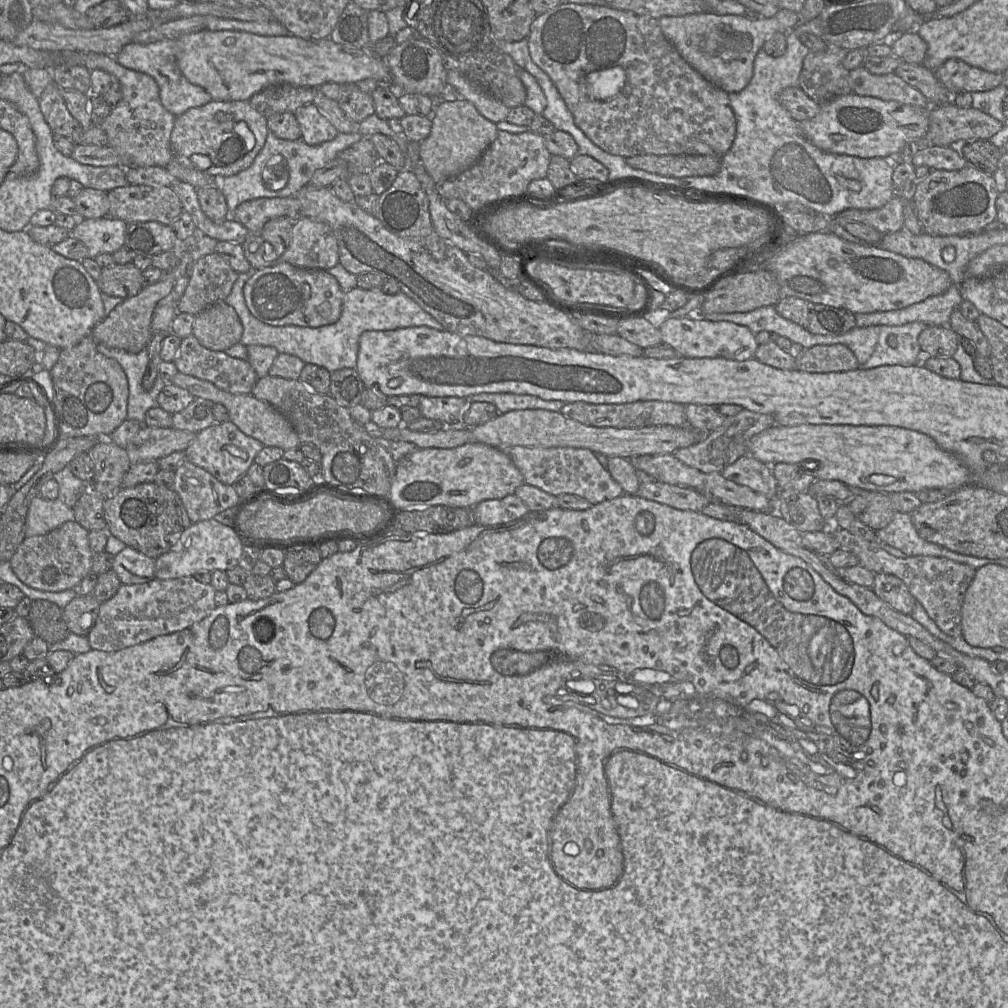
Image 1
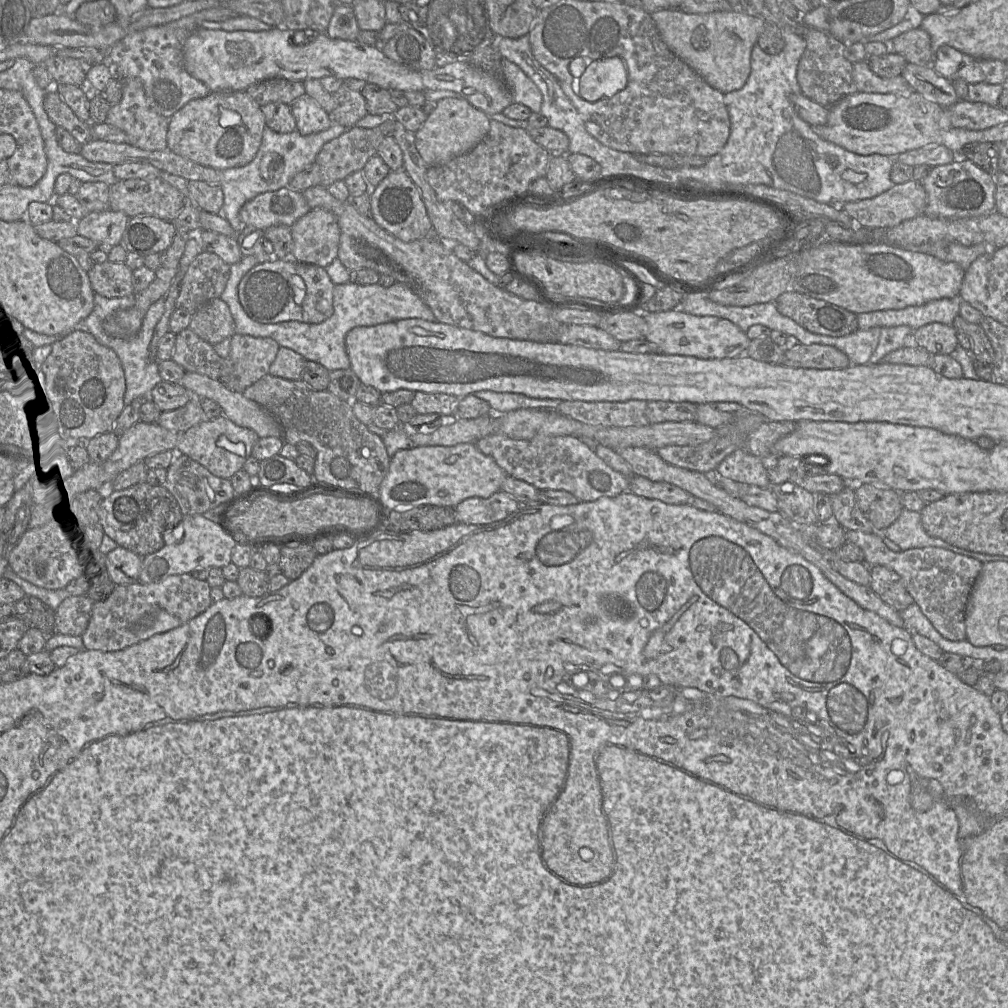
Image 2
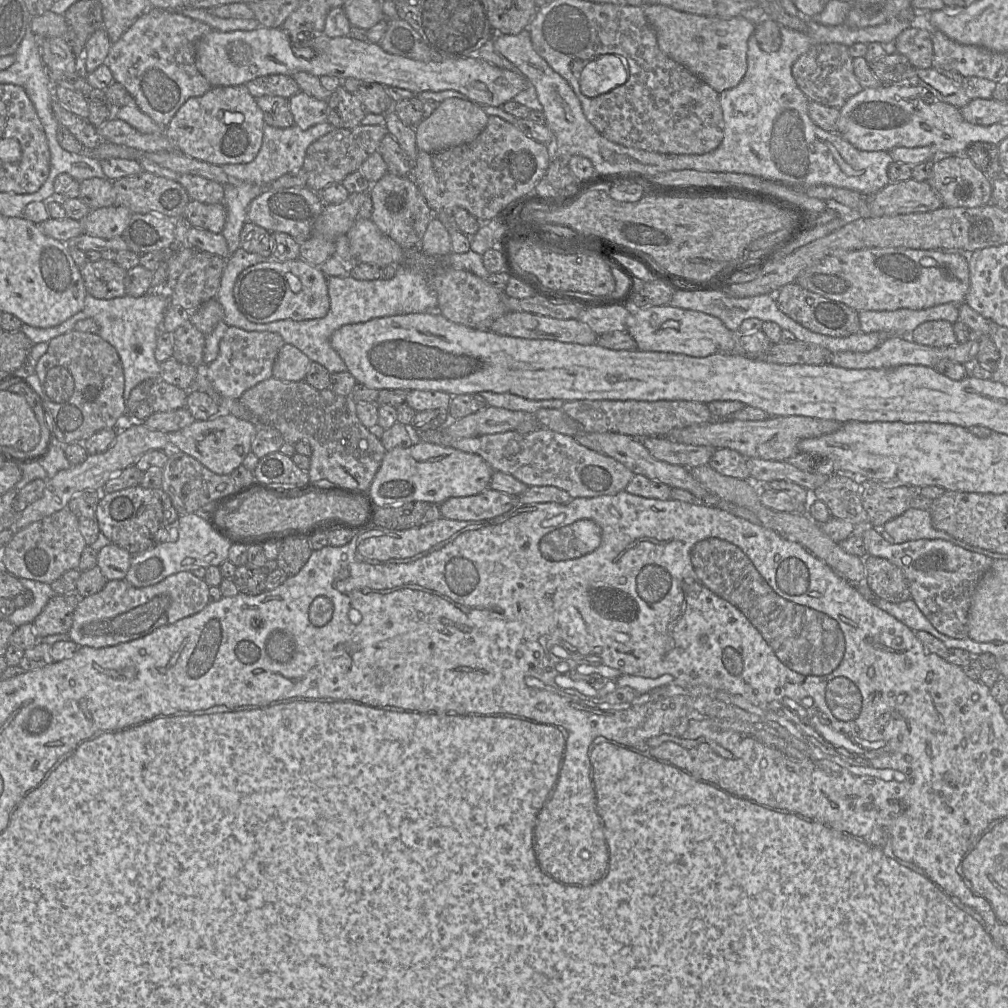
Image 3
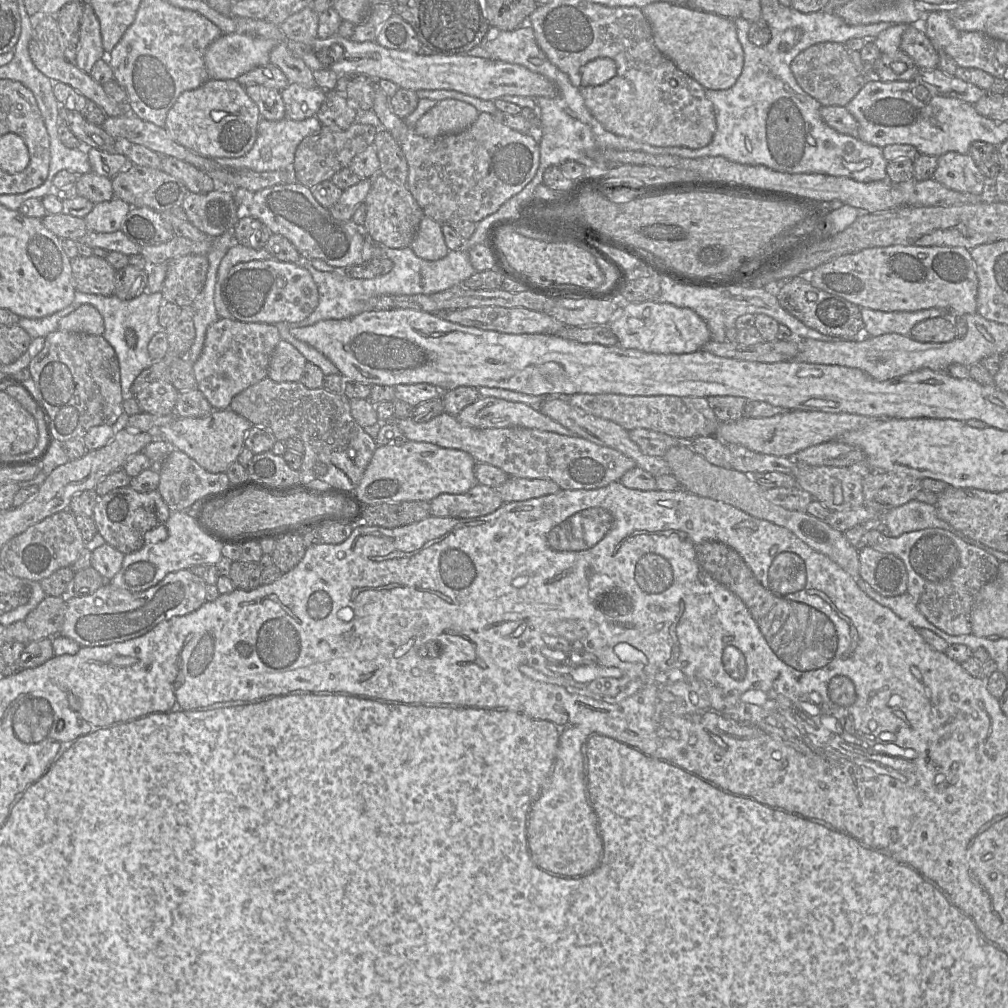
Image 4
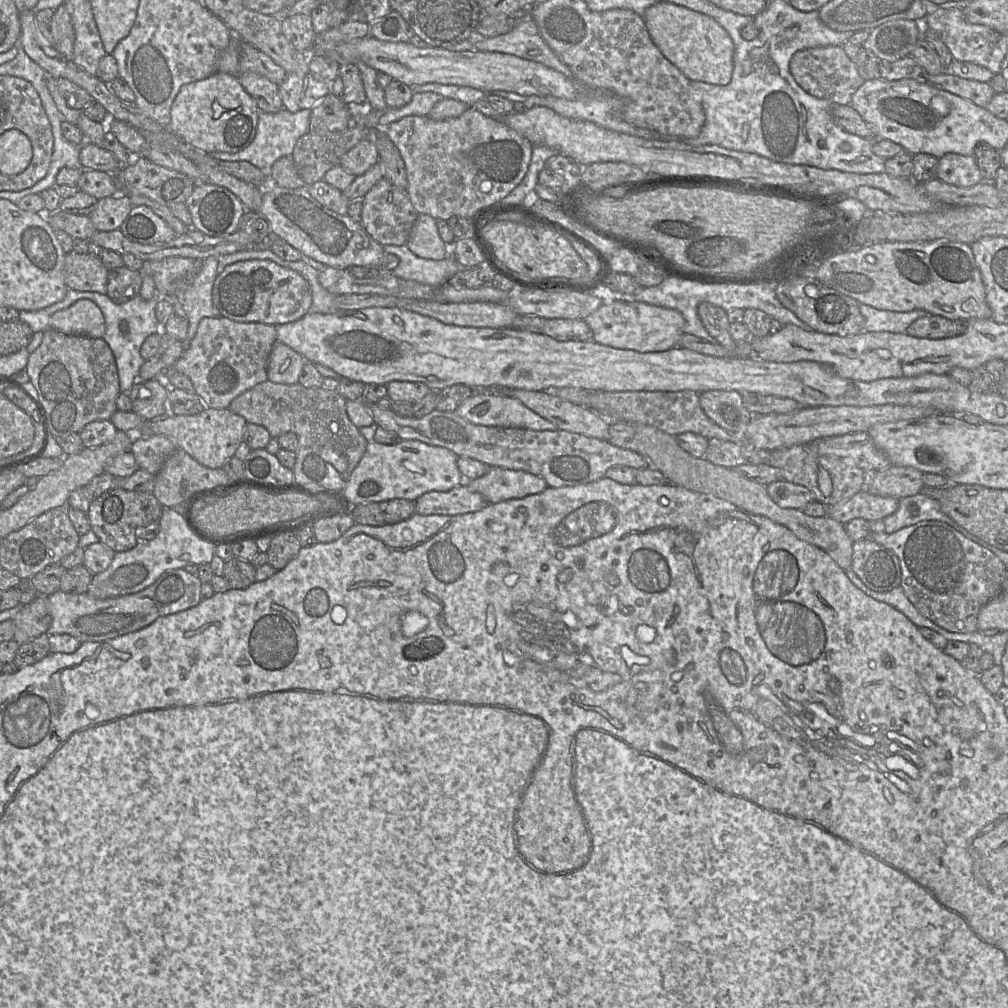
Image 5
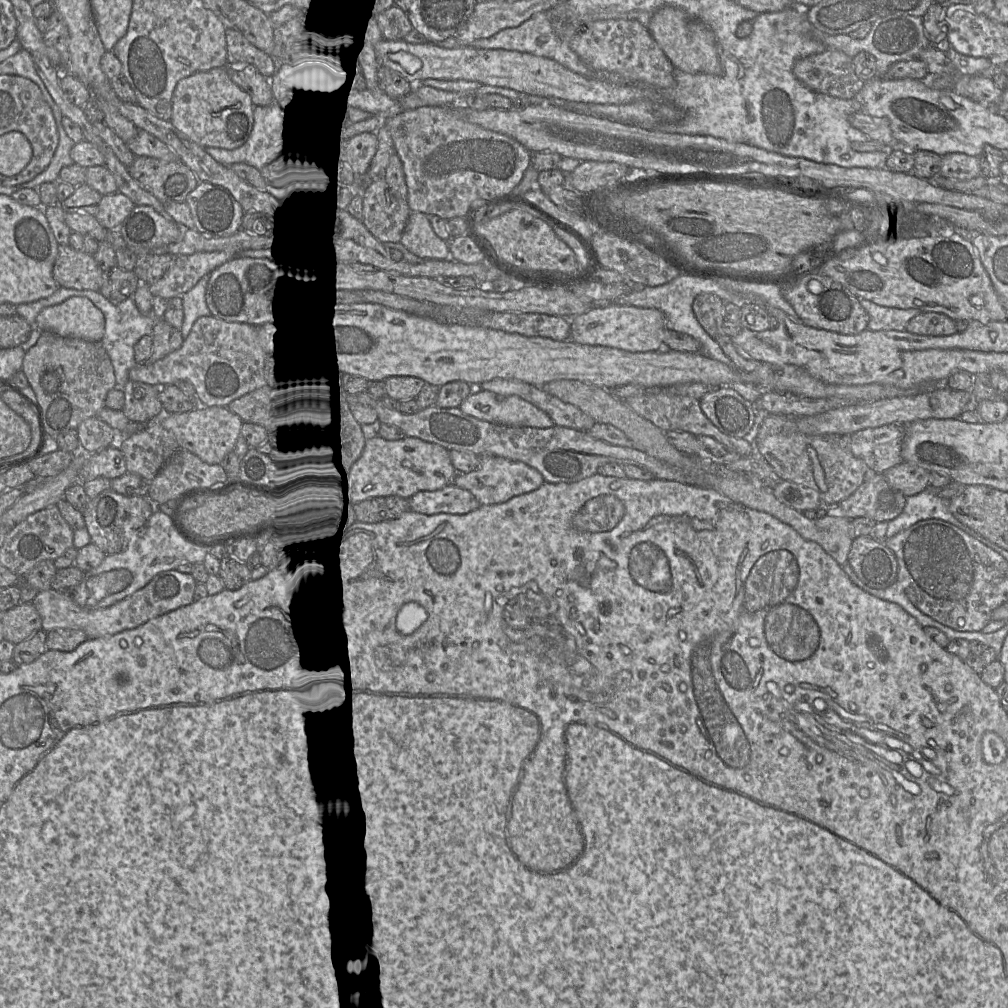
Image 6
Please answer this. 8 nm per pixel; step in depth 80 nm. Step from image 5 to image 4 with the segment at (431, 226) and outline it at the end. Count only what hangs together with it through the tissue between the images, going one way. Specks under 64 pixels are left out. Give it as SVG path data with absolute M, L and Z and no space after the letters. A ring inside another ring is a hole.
M424 215L410 244L410 248L418 257L436 261L449 253L441 226L439 222Z

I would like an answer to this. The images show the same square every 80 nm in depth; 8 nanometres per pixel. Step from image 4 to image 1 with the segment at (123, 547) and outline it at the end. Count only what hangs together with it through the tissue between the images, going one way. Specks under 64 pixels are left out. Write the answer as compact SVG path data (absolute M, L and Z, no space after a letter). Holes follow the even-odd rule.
M154 482L121 487L112 497L105 498L103 509L107 533L153 559L168 552L181 533L192 525L179 495Z

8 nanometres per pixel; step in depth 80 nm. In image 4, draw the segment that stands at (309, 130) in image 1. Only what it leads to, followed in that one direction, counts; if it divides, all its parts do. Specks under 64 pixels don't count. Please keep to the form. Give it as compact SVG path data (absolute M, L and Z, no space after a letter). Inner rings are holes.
M290 83L281 91L281 95L285 104L286 117L301 121L316 116L325 101L326 91L318 86L307 89L299 84Z

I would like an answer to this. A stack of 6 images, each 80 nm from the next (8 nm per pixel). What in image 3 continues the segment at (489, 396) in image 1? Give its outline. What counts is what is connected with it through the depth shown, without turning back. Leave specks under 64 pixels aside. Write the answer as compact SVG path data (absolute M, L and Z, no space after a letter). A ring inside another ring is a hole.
M478 392L488 406L504 408L511 411L523 411L535 414L538 409L561 409L566 401L558 399L529 400L511 393Z

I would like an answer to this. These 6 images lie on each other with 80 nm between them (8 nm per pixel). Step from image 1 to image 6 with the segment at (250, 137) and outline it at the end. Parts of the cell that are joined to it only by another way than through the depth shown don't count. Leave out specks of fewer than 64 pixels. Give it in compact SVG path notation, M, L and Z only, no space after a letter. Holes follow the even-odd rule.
M226 67L199 71L181 79L172 97L172 124L201 147L235 149L249 138L254 124L251 96L236 84Z

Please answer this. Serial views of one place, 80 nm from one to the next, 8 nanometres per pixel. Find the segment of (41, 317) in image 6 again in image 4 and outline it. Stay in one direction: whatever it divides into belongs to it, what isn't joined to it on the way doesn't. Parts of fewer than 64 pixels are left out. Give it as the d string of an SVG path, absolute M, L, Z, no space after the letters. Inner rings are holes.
M83 304L59 321L58 330L103 335L105 326L98 310L90 304Z

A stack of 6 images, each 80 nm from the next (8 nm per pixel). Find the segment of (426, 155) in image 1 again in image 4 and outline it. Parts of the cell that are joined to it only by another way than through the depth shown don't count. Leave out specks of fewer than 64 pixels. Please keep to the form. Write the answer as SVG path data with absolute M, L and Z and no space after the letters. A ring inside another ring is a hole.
M456 99L436 103L413 126L415 132L426 138L459 133L473 124L479 111L472 105Z

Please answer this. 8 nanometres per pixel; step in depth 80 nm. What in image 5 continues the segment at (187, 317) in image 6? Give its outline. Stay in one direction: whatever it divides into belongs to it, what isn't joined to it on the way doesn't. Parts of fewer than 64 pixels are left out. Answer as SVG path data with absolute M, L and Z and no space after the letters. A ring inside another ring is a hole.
M209 256L202 260L198 274L190 287L183 293L182 305L189 320L187 337L182 342L184 351L188 349L194 338L201 319L220 316L212 300L212 290L220 257Z

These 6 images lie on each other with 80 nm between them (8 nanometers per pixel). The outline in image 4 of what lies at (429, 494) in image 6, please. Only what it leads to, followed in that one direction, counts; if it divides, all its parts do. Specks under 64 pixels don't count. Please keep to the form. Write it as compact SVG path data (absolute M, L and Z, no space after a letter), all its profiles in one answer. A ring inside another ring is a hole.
M477 484L462 494L440 494L430 501L430 513L436 517L475 518L497 510L503 501L489 486Z

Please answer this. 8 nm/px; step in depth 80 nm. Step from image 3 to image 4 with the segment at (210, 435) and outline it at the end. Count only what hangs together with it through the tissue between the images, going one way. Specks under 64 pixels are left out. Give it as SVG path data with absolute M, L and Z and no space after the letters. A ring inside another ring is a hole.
M231 409L213 410L206 417L178 417L172 423L147 431L155 439L161 439L194 459L211 473L225 472L229 465L237 461L245 446L245 437L253 424Z

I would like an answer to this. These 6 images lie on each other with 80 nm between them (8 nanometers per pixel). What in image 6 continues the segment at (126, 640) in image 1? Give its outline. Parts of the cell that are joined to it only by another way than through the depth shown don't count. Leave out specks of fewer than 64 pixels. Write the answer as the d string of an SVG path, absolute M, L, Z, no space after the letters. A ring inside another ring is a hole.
M172 569L160 572L143 588L106 608L82 608L75 603L71 594L61 593L52 588L39 591L32 603L41 616L42 630L46 633L58 628L77 629L84 631L87 637L92 639L136 628L152 618L193 603L196 583L192 574Z

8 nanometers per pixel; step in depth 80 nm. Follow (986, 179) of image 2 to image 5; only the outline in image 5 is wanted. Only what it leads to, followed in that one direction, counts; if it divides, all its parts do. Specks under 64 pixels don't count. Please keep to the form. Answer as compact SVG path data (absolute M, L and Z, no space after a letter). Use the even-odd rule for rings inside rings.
M956 153L939 158L937 179L958 187L971 187L983 180L974 156Z

